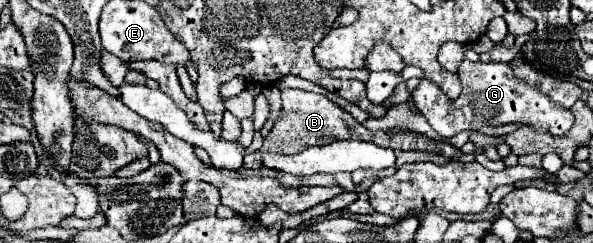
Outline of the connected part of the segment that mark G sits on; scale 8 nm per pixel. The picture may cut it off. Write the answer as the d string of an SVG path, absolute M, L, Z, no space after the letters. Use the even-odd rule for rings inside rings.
M465 60L457 74L463 90L455 100L449 100L445 92L431 80L421 80L421 84L413 90L413 102L417 110L427 118L431 128L445 140L463 130L479 130L483 126L505 126L511 122L525 124L537 132L565 136L575 122L569 108L553 102L539 88L517 80L511 64L505 62L483 64Z

